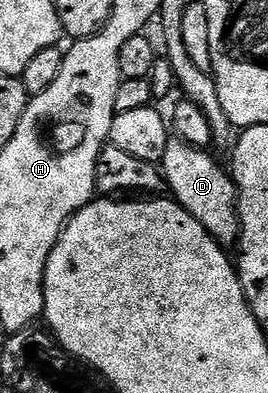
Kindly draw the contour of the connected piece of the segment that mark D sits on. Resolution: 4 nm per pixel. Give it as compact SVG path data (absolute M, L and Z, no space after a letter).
M178 139L168 140L167 150L161 162L161 172L166 188L171 188L170 196L178 201L214 241L218 241L224 247L231 247L239 240L239 207L235 183L231 179L230 172L223 169L211 158L212 154L206 149L198 149L192 145L186 145Z

